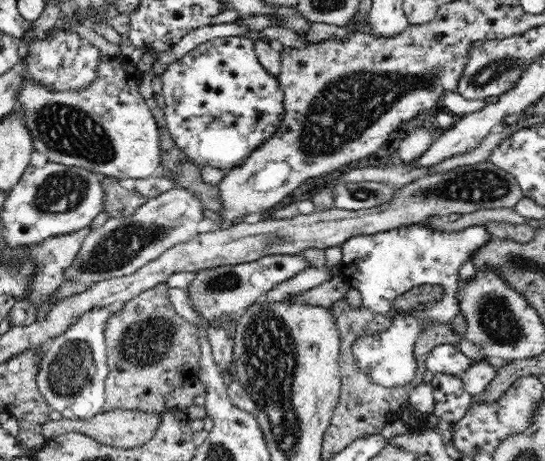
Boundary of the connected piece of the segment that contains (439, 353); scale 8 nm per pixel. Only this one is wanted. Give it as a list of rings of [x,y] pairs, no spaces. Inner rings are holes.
[[[441,344],[427,356],[426,369],[434,374],[459,376],[465,373],[473,361],[464,356],[457,345]]]

